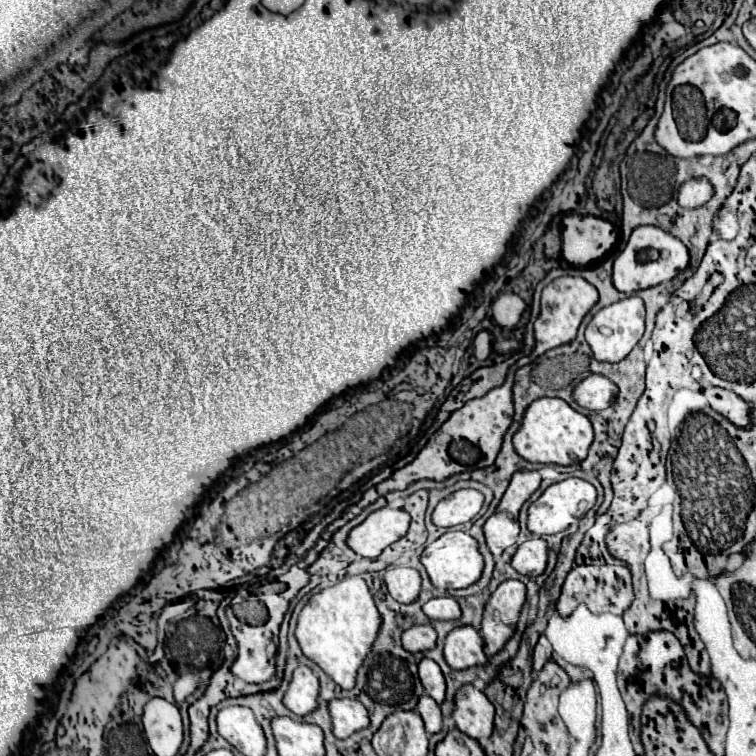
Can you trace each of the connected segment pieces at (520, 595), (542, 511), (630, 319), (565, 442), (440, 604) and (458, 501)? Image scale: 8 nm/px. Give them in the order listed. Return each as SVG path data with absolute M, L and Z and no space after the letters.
M518 580L502 582L490 596L480 630L486 642L484 652L488 656L498 654L504 648L504 644L514 636L524 600L526 600L526 586Z
M568 478L564 482L552 484L528 510L528 530L532 534L558 534L570 524L576 524L592 506L596 504L596 488L582 478Z
M628 296L620 302L602 308L586 328L586 340L594 352L594 358L610 364L624 360L638 344L642 334L644 334L644 302L640 296Z
M538 398L528 406L524 414L524 422L520 430L514 434L514 448L516 452L534 464L560 464L560 466L572 466L580 464L590 450L590 444L594 440L592 422L570 408L560 398Z
M452 596L432 598L422 606L422 610L430 620L458 620L462 616L460 606Z
M458 490L436 506L432 520L436 526L452 528L470 522L480 512L482 504L484 504L484 496L478 490Z

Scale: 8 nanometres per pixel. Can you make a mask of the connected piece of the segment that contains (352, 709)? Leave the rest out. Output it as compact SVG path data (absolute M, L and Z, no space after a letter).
M348 698L332 700L328 708L334 724L334 734L340 740L352 736L354 732L364 730L370 724L366 708L356 700L348 700Z

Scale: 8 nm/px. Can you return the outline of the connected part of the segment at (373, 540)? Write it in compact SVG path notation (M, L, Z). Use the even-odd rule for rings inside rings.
M382 508L372 512L360 526L356 526L348 536L348 546L358 556L364 558L378 558L384 548L406 536L412 518L406 510L396 508Z

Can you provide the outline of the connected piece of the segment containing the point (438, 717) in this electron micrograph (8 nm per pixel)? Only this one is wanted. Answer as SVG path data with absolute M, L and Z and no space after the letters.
M428 694L420 696L420 702L418 702L416 710L420 712L428 734L436 734L436 732L442 730L442 712L440 712L440 706Z

